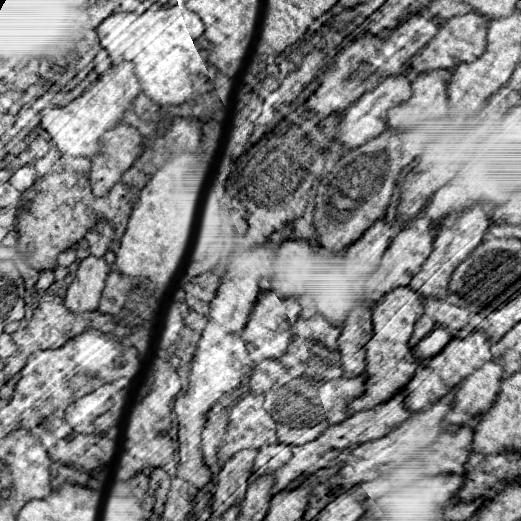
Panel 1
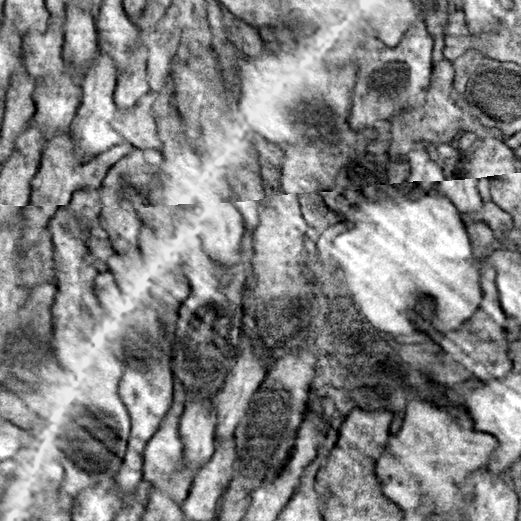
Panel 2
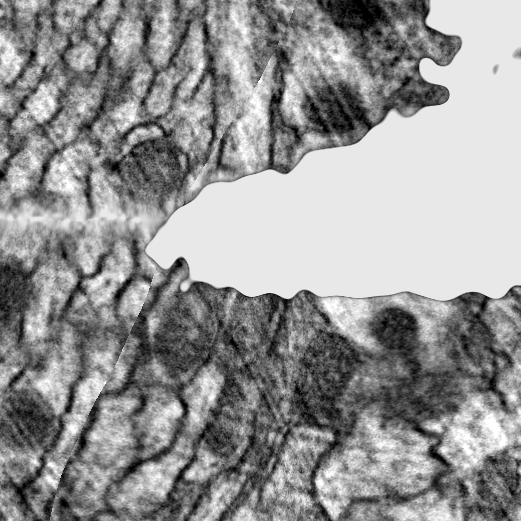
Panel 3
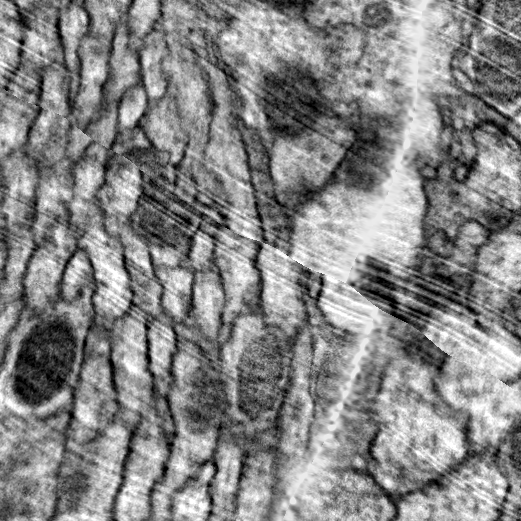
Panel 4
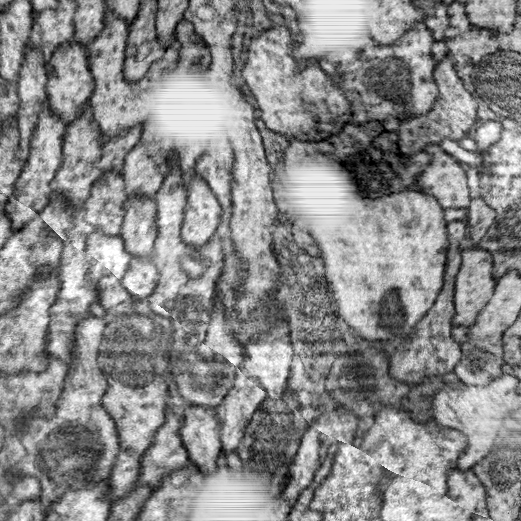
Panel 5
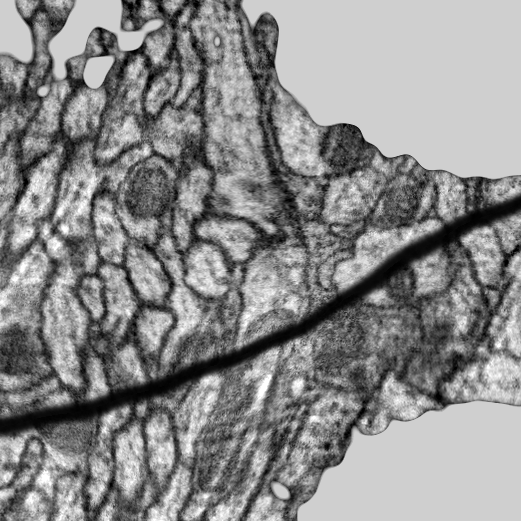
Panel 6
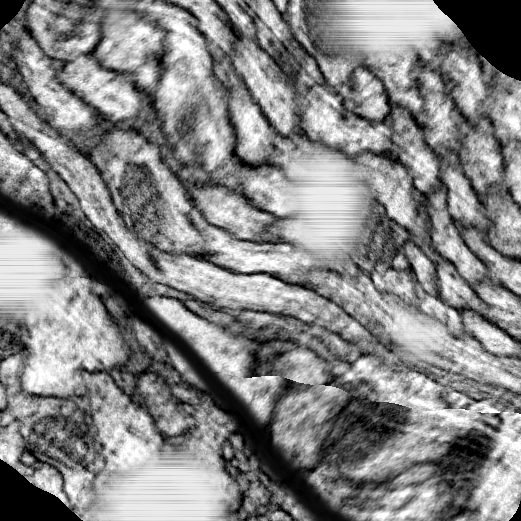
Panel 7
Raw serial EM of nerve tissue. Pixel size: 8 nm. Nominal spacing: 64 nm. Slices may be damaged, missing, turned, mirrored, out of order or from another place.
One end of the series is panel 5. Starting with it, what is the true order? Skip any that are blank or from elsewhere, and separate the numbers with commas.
5, 2, 6, 3, 1, 4, 7

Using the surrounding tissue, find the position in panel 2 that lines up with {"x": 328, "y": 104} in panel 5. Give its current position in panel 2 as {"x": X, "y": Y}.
{"x": 331, "y": 111}

